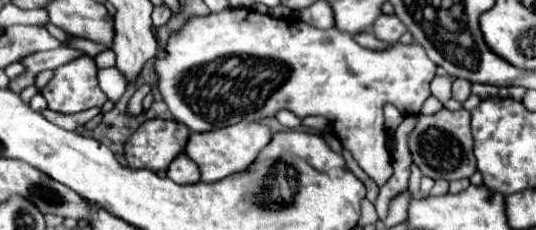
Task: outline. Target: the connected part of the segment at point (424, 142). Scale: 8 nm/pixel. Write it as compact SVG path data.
M439 110L433 116L421 116L419 122L409 138L409 148L413 154L413 162L419 166L423 176L429 176L433 180L459 180L459 178L471 178L471 174L477 170L477 162L473 156L473 136L471 136L471 114L467 110Z

